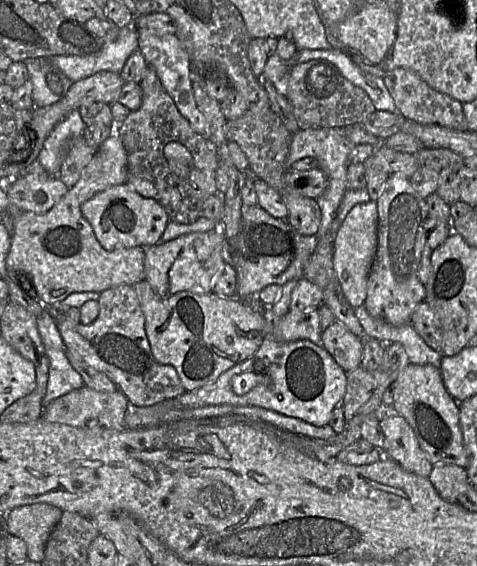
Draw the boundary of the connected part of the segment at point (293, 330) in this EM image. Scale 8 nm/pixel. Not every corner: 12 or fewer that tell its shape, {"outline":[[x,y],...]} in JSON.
{"outline":[[132,286],[154,359],[185,391],[268,333],[322,346],[318,308],[270,322],[239,297]]}

